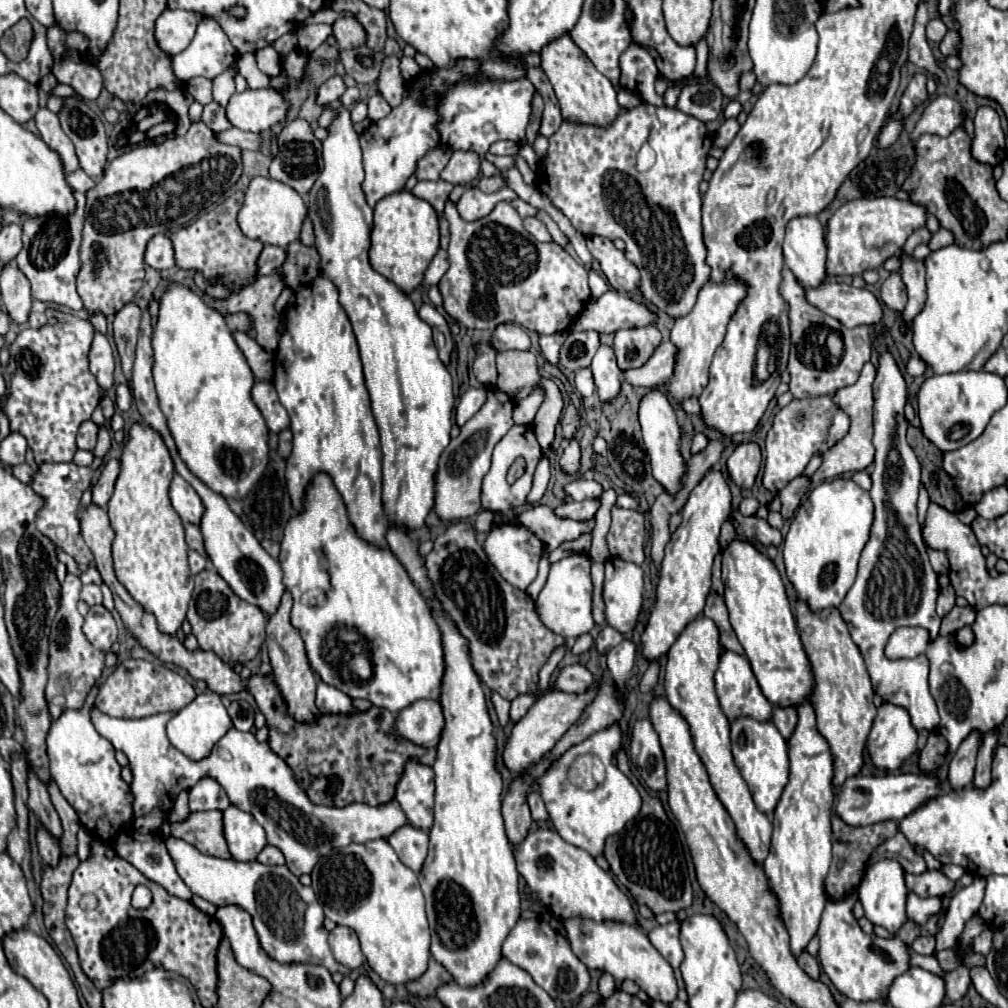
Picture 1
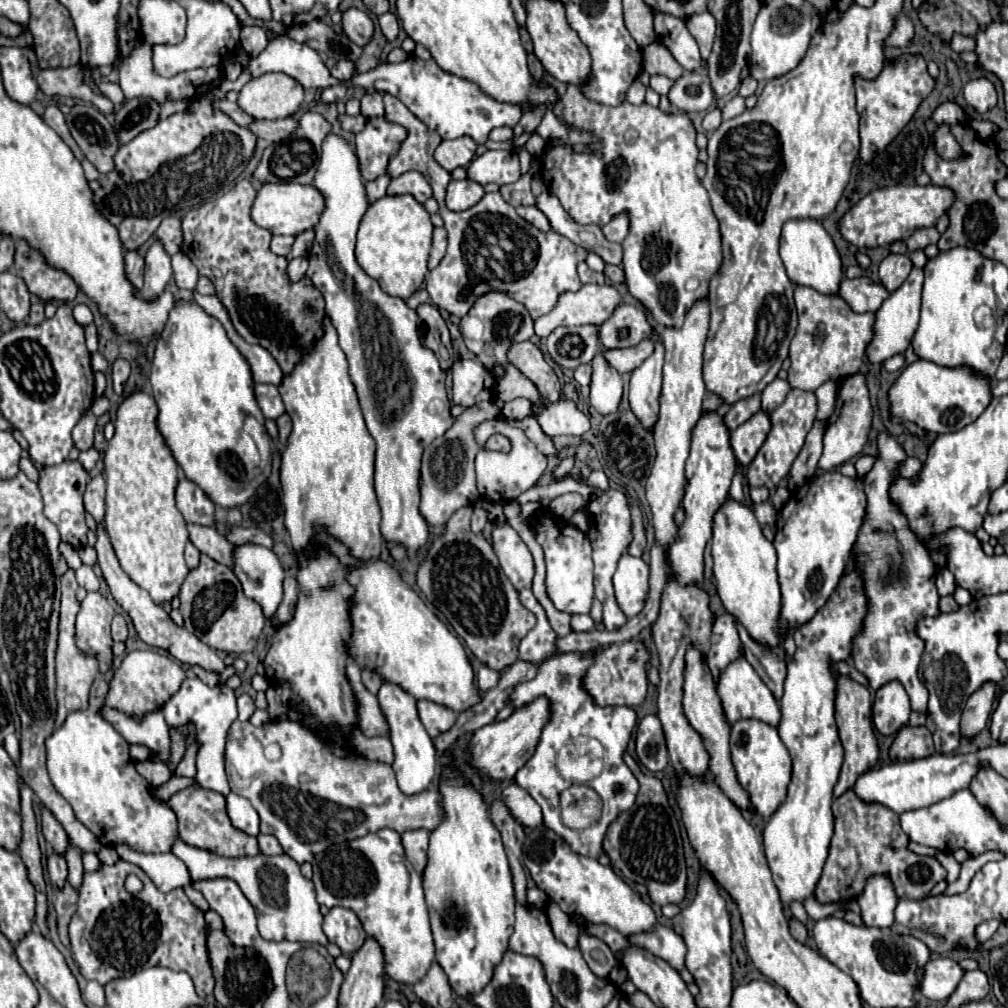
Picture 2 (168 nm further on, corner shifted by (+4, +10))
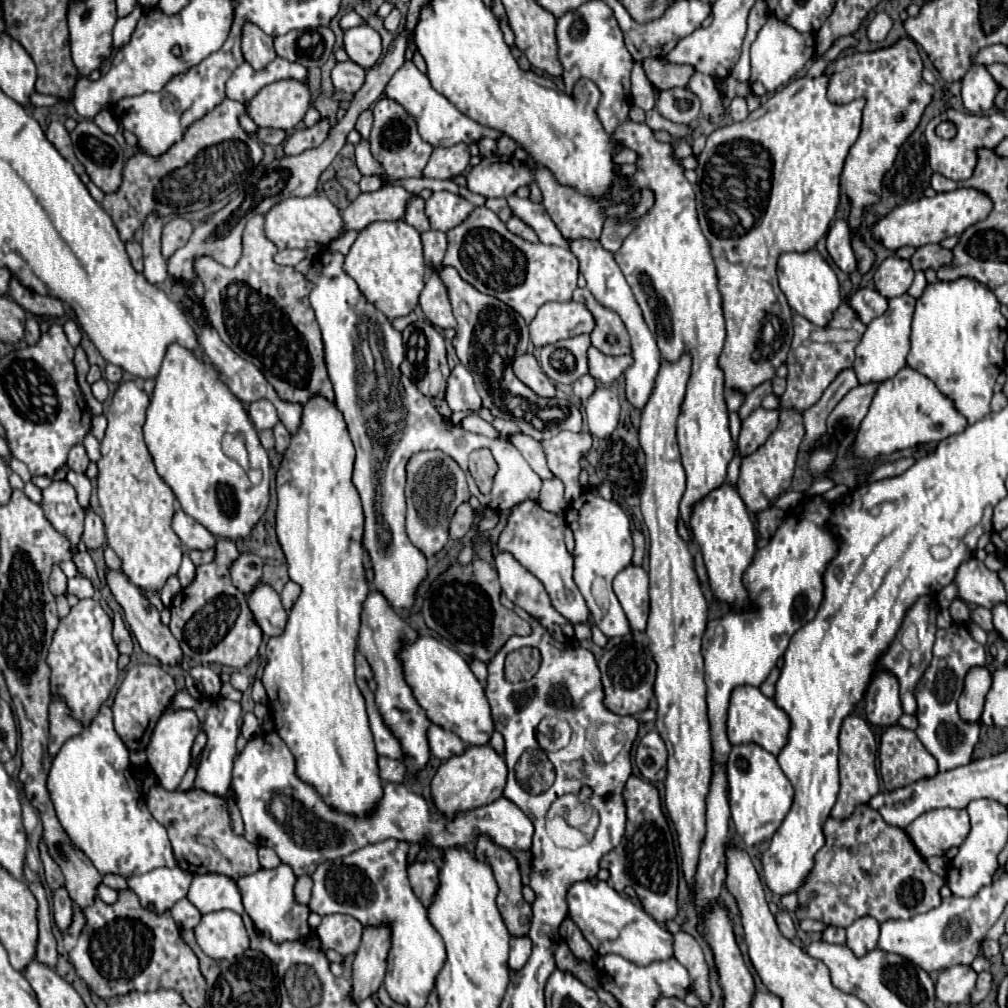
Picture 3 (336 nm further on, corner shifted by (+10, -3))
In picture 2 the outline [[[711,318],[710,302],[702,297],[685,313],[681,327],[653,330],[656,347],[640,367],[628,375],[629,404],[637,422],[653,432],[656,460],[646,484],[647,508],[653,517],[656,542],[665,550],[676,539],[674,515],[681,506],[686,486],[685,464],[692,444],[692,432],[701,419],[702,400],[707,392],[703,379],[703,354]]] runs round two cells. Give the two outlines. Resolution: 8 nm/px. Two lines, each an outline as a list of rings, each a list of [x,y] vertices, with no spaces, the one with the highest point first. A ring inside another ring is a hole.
[[[702,297],[685,313],[681,327],[660,329],[665,351],[663,384],[658,420],[653,430],[657,454],[646,484],[646,499],[647,508],[652,509],[648,511],[653,517],[656,542],[663,545],[665,550],[676,539],[678,526],[674,522],[674,515],[681,506],[686,486],[685,464],[692,444],[692,432],[703,414],[702,400],[707,392],[703,379],[703,354],[710,318],[710,302],[707,297]]]
[[[654,329],[651,336],[657,341],[654,353],[627,377],[631,410],[637,422],[649,432],[653,432],[658,420],[665,357],[660,331]]]

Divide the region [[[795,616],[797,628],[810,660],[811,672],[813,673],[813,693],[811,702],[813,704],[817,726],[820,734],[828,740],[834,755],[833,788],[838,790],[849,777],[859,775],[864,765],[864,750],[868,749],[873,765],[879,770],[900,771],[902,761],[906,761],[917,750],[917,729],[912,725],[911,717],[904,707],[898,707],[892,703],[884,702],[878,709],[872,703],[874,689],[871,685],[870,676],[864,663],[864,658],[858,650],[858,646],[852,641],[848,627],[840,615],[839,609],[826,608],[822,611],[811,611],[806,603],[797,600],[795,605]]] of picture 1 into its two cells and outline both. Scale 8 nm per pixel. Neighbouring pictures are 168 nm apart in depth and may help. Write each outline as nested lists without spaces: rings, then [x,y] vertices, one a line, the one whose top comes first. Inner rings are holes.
[[[806,603],[795,605],[797,628],[813,673],[813,704],[820,734],[828,740],[834,755],[833,788],[838,790],[849,777],[859,775],[864,765],[864,750],[877,708],[872,703],[874,689],[858,646],[852,641],[839,609],[811,611]]]
[[[884,702],[877,709],[876,718],[867,740],[867,749],[873,765],[879,770],[900,771],[902,761],[906,761],[917,750],[917,729],[912,725],[911,717],[904,707],[898,707],[892,703]]]

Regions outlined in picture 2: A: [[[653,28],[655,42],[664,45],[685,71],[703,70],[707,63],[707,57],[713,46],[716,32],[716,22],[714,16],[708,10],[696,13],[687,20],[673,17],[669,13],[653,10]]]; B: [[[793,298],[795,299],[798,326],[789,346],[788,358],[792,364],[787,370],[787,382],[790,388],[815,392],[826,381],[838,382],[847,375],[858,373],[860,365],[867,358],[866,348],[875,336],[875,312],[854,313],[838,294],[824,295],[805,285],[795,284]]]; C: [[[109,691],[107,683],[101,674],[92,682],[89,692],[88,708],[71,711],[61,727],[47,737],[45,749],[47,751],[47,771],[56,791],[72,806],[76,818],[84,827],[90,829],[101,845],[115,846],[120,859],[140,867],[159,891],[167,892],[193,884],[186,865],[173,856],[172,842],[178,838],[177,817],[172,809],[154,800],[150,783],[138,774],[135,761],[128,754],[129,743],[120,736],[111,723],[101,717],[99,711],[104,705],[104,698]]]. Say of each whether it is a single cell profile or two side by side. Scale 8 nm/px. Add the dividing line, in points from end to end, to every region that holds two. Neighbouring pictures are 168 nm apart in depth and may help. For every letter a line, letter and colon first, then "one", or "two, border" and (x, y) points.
A: two, border (686, 20), (687, 29), (695, 40), (700, 58), (704, 62)
B: one
C: two, border (115, 846), (120, 842), (125, 842), (139, 852), (170, 852)

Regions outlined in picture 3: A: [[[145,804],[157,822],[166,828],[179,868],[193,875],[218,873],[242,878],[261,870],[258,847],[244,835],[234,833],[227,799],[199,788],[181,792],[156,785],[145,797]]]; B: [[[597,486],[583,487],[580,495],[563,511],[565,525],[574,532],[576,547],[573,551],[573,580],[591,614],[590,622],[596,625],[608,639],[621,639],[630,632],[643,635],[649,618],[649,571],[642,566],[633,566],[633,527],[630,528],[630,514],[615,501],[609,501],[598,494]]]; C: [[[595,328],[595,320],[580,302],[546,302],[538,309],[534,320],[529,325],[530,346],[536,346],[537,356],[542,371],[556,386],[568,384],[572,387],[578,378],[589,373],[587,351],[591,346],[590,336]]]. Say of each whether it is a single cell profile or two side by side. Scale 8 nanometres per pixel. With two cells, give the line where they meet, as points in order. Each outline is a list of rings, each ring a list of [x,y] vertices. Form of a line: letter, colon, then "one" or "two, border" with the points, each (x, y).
A: one
B: two, border (630, 565), (622, 569), (613, 578), (612, 588), (632, 631)
C: two, border (588, 334), (580, 333), (576, 336), (543, 345), (537, 350)

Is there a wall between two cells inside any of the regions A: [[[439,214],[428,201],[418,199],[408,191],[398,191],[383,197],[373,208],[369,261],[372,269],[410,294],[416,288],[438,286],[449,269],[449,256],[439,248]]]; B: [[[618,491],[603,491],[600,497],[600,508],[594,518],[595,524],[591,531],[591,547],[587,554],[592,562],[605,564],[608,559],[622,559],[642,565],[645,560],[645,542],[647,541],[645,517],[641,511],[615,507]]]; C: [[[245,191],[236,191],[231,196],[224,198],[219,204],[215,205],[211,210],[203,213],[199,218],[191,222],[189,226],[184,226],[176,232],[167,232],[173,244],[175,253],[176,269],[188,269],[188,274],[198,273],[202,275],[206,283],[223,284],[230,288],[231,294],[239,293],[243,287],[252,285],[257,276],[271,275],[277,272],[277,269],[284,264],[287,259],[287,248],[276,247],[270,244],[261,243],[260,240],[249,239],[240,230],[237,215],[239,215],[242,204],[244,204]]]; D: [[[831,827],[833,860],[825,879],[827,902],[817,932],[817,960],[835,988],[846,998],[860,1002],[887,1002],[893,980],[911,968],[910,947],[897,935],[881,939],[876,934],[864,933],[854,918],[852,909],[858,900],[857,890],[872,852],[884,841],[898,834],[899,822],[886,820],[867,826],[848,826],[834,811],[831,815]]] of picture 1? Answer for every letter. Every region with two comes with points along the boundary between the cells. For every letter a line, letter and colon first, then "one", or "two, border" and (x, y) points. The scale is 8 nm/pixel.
A: two, border (438, 247), (423, 274), (423, 284)
B: two, border (614, 505), (610, 509), (610, 526), (606, 534), (606, 543), (611, 557)
C: two, border (264, 244), (256, 260), (257, 275)
D: two, border (856, 892), (851, 892), (839, 900), (827, 900)

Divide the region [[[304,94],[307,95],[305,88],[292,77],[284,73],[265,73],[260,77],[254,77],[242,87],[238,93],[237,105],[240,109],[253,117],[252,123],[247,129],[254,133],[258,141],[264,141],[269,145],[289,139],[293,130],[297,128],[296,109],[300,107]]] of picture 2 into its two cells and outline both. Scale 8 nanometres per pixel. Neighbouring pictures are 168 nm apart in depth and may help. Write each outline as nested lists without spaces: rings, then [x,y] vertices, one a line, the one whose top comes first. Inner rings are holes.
[[[284,73],[254,77],[238,93],[237,105],[253,120],[275,120],[296,115],[305,88]]]
[[[298,115],[275,120],[252,120],[247,129],[254,133],[258,141],[269,145],[289,139],[297,128]]]

